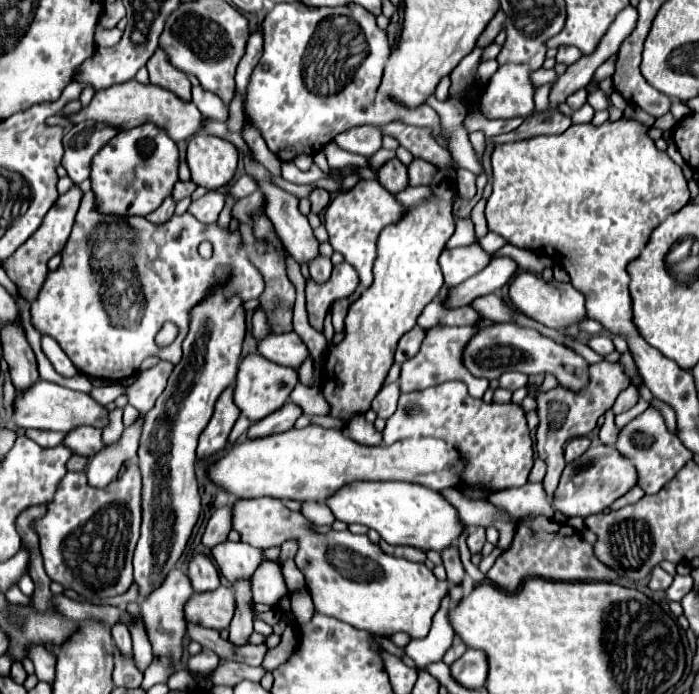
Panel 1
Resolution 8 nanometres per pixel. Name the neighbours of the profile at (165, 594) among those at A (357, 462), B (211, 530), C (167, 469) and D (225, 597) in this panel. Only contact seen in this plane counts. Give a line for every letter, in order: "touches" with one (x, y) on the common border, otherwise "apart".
A: apart
B: apart
C: touches (159, 586)
D: touches (183, 606)

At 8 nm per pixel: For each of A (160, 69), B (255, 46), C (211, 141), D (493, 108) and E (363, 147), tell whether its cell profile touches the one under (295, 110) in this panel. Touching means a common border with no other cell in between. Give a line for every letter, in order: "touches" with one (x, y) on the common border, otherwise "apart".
A: apart
B: touches (258, 59)
C: apart
D: apart
E: touches (355, 126)

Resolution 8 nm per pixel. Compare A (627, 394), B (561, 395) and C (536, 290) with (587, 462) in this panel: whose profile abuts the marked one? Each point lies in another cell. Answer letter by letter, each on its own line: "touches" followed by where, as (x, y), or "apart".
A: apart
B: touches (554, 489)
C: apart

